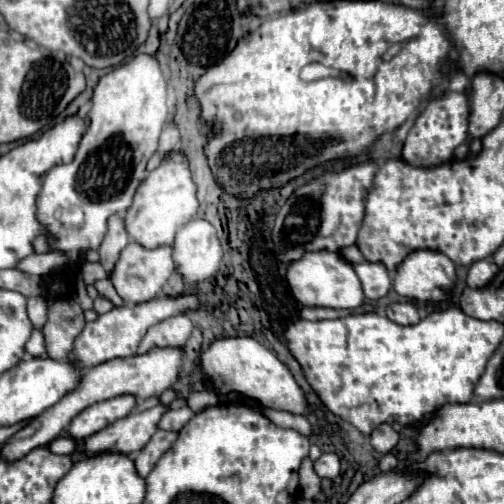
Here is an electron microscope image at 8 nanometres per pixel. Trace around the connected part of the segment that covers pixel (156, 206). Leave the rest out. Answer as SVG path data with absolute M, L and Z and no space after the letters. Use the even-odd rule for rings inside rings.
M170 152L162 164L152 170L146 180L140 184L134 196L132 208L126 212L126 230L128 234L146 248L158 248L174 242L178 228L198 214L200 202L196 198L196 184L192 180L190 164L184 152Z

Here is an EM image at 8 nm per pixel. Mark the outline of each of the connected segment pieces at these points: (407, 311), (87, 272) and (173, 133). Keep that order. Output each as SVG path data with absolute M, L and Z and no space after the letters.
M394 302L386 308L386 316L396 322L396 324L416 324L420 322L420 316L418 316L418 310L412 302Z
M86 262L86 264L82 266L82 276L84 276L84 282L86 282L86 284L94 284L96 280L106 278L108 274L104 272L104 268L102 268L100 262L94 262L94 264Z
M170 120L168 124L166 124L166 128L162 130L162 136L160 136L160 146L158 146L158 152L162 154L162 156L166 156L170 150L174 150L176 146L178 146L178 142L180 142L180 132L178 132L178 128L176 128L176 124Z

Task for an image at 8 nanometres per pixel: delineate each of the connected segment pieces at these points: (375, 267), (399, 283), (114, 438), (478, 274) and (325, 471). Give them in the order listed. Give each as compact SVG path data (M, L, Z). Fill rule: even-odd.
M364 260L364 262L356 264L354 270L362 282L362 288L364 288L364 294L368 300L378 300L378 298L386 296L386 292L392 286L392 280L390 280L390 272L388 272L388 268L384 268L384 264Z
M410 252L396 268L394 290L416 300L446 300L456 282L452 260L442 252Z
M154 406L144 412L128 414L126 418L90 436L84 444L86 454L100 454L108 450L124 454L138 452L158 430L158 422L164 412L168 412L168 406Z
M478 260L468 270L468 286L470 288L484 288L494 278L496 272L498 272L498 266L494 262Z
M322 454L316 462L314 462L314 470L320 478L330 478L334 480L340 474L340 460L336 454Z

